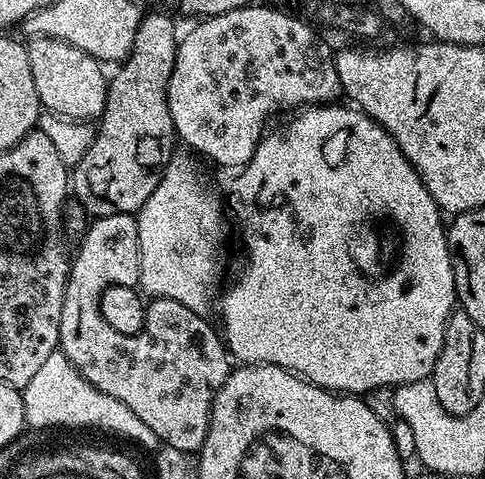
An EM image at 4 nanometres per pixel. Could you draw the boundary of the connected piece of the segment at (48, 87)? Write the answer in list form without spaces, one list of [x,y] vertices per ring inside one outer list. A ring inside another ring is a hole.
[[[34,37],[27,48],[31,59],[31,79],[35,79],[35,91],[48,112],[70,119],[100,118],[107,88],[107,73],[101,70],[104,69],[102,62],[58,37]]]

